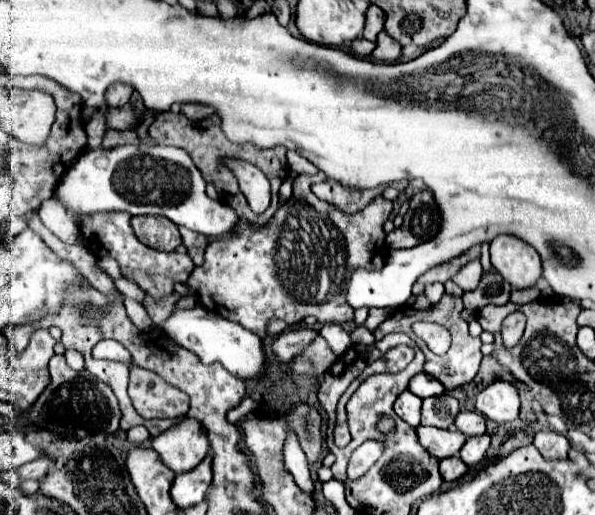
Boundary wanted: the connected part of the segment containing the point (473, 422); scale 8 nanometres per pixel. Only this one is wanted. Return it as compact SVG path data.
M460 411L454 425L458 427L460 433L464 433L466 437L472 435L484 435L486 433L486 425L484 425L484 417L480 413L474 411Z

